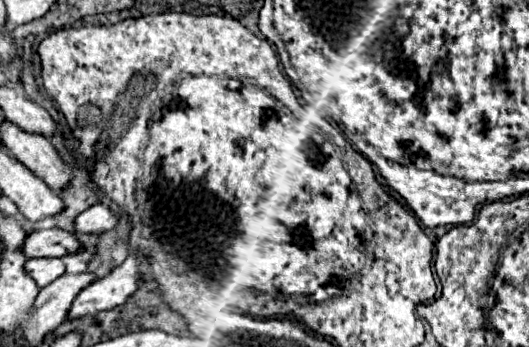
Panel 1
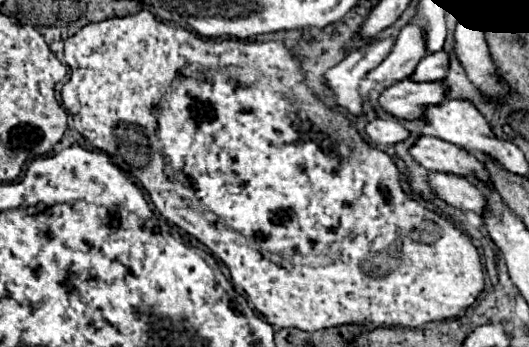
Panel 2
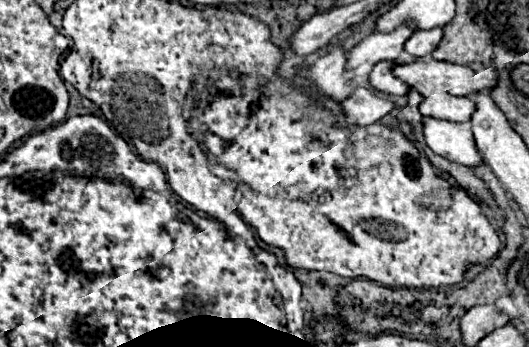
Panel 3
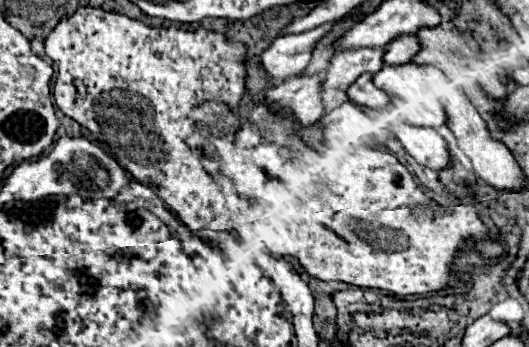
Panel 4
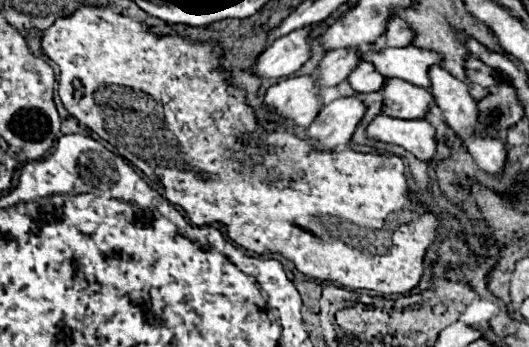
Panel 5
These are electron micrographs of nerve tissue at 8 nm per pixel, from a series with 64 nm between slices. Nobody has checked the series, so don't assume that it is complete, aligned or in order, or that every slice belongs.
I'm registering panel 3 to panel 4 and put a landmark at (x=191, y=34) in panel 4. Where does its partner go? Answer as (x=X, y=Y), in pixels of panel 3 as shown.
(x=205, y=14)

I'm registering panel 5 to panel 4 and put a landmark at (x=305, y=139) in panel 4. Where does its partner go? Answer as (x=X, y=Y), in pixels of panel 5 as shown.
(x=312, y=133)

